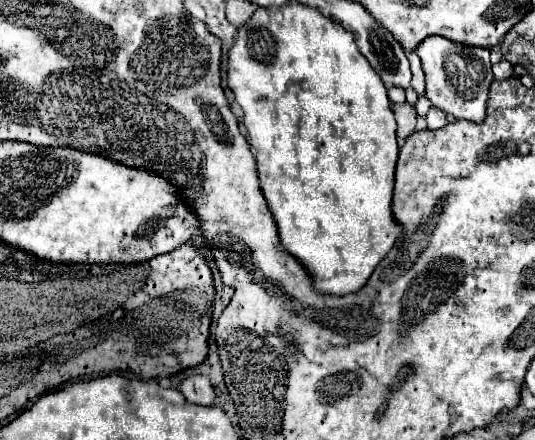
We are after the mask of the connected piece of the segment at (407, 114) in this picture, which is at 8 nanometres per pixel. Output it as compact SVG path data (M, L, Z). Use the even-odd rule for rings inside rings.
M393 104L393 114L397 118L397 136L405 140L409 134L415 132L415 122L417 122L417 112L411 104Z

